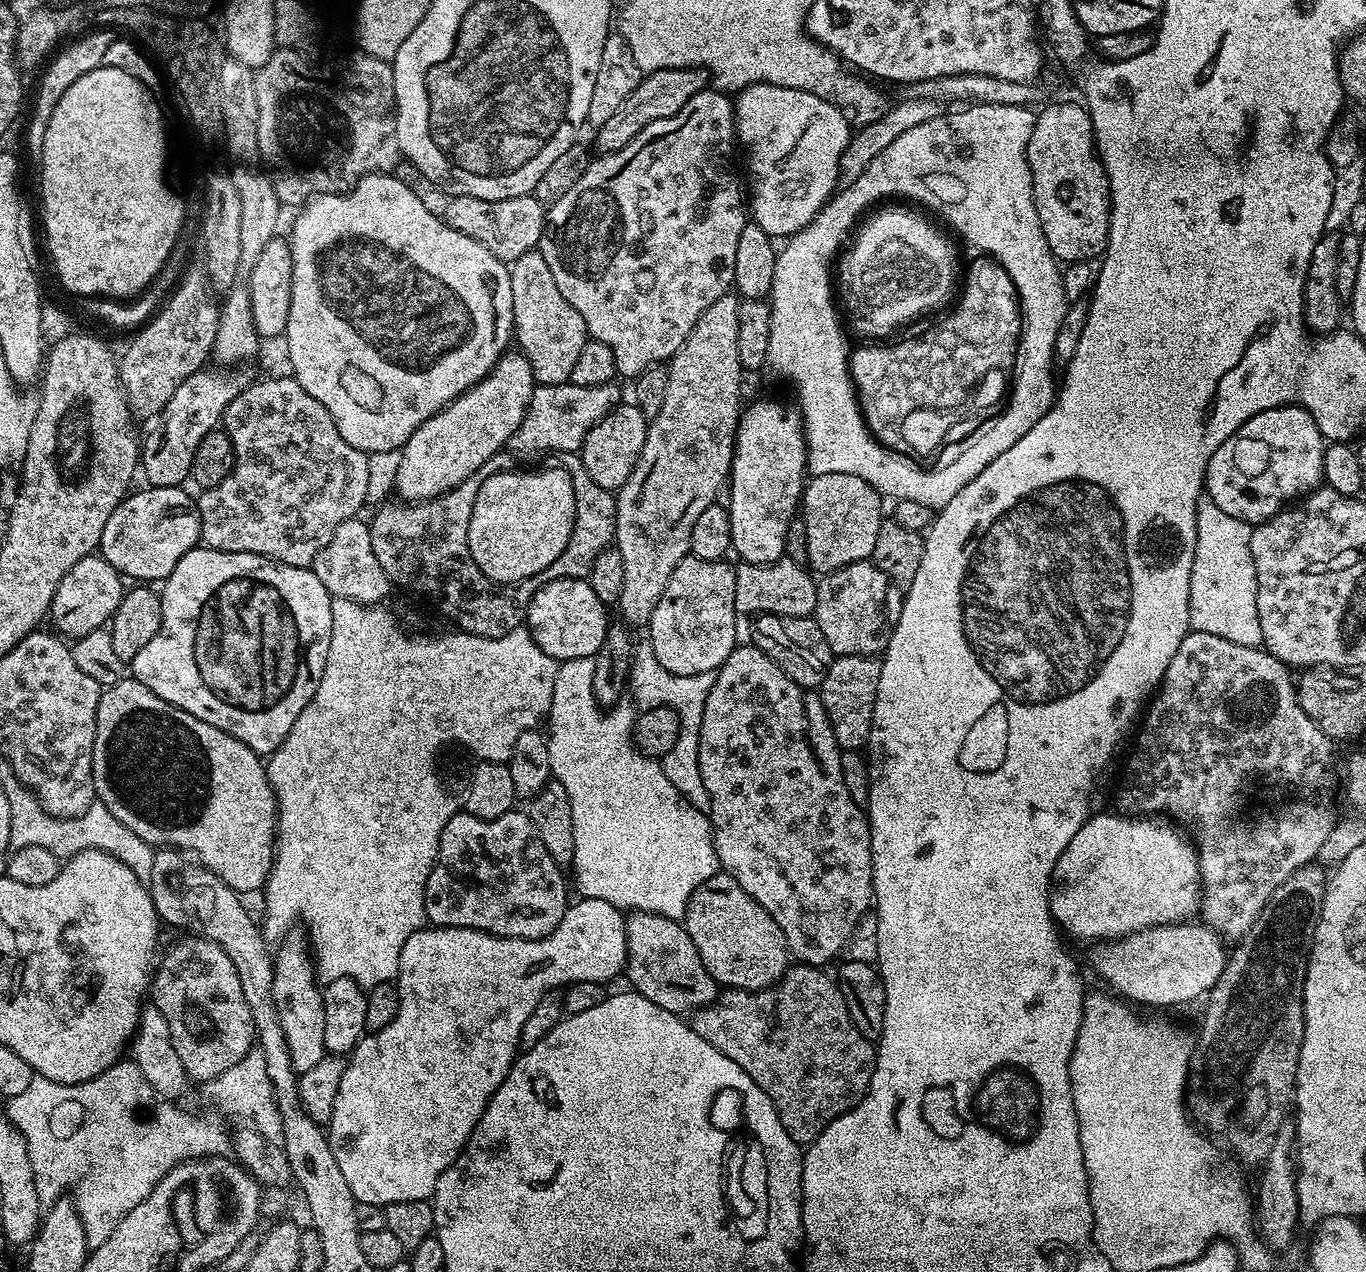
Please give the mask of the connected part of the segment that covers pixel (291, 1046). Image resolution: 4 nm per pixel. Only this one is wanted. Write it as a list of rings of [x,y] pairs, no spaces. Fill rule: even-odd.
[[[292,934],[275,949],[276,977],[272,987],[276,1009],[280,1012],[282,1034],[286,1034],[286,1046],[290,1050],[290,1062],[298,1074],[318,1066],[318,1062],[322,1062],[322,1058],[326,1055],[324,1051],[326,1038],[324,993],[318,983],[318,973],[314,967],[313,957],[309,953],[308,956],[304,953],[304,944],[306,948],[305,939],[303,942],[300,937]]]

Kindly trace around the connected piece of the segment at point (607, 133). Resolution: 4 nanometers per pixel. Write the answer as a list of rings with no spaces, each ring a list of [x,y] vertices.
[[[671,68],[647,73],[634,94],[630,94],[630,98],[626,98],[626,102],[618,106],[618,114],[613,114],[607,122],[602,122],[600,128],[595,129],[597,153],[600,156],[609,156],[612,152],[622,150],[622,146],[642,134],[642,130],[650,126],[650,122],[658,122],[658,118],[670,118],[670,114],[678,114],[678,110],[682,110],[682,106],[686,106],[686,102],[694,98],[694,94],[705,91],[709,84],[710,77],[703,68]]]

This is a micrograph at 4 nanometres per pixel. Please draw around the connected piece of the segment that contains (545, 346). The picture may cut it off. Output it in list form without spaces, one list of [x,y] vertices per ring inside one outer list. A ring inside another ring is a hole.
[[[533,250],[522,254],[522,258],[511,261],[510,294],[514,298],[512,326],[514,340],[519,351],[532,367],[532,378],[540,386],[559,386],[569,383],[574,370],[574,362],[578,362],[578,354],[582,354],[582,346],[589,342],[588,327],[582,322],[582,314],[562,298],[562,290],[558,290],[558,282],[554,282],[554,274],[546,263],[546,258]]]

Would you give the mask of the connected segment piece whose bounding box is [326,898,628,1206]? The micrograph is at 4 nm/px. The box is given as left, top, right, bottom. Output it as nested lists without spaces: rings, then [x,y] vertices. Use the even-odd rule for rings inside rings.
[[[580,898],[577,901],[577,904],[576,901],[569,903],[568,909],[564,911],[562,922],[549,936],[543,936],[537,940],[492,936],[489,932],[479,932],[473,928],[437,928],[435,926],[425,926],[419,932],[410,934],[410,938],[406,938],[406,946],[402,946],[400,955],[398,1014],[394,1022],[390,1022],[377,1032],[368,1032],[352,1049],[344,1066],[342,1086],[338,1086],[338,1098],[334,1102],[332,1121],[326,1125],[328,1141],[334,1150],[334,1159],[338,1162],[338,1167],[342,1169],[346,1182],[350,1182],[350,1190],[357,1201],[383,1206],[394,1202],[414,1202],[431,1198],[438,1186],[438,1178],[459,1158],[464,1147],[468,1145],[472,1131],[478,1126],[492,1093],[496,1092],[501,1082],[508,1077],[508,1071],[512,1069],[518,1056],[516,1048],[521,1047],[522,1026],[526,1018],[534,1014],[534,1006],[542,1002],[546,993],[563,989],[578,980],[607,985],[608,980],[614,979],[619,972],[621,975],[625,971],[628,962],[625,913],[605,900]]]

